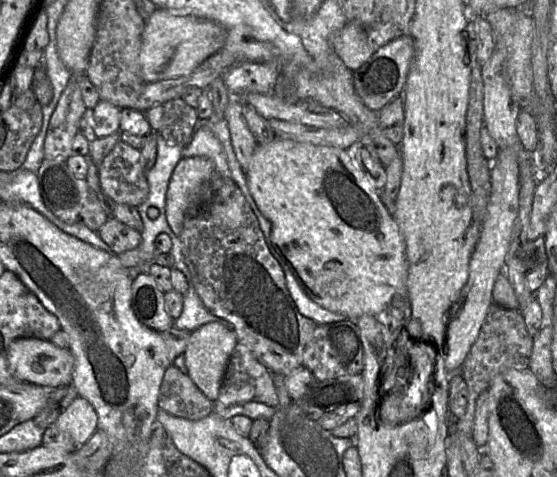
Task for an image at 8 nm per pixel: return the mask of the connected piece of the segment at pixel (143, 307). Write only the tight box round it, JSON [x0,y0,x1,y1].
[131,272,174,332]

